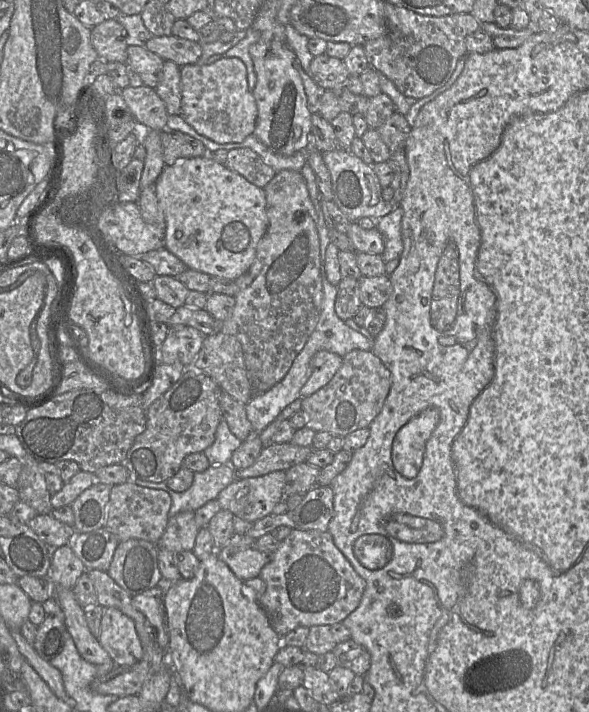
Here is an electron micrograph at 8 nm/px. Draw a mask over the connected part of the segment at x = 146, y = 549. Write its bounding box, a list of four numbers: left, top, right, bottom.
[107,540,163,597]

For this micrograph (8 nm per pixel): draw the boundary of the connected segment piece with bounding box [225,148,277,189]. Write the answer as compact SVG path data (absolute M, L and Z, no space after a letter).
M250 148L230 150L225 165L230 170L243 176L250 183L262 189L265 188L277 173Z

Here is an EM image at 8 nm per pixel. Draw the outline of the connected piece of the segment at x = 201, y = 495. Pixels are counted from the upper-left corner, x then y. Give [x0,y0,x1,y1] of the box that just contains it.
[128,464,235,518]

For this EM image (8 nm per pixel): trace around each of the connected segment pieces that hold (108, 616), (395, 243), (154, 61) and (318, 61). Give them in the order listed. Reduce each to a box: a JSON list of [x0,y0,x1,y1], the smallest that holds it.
[[99,607,143,666],[376,206,403,262],[126,46,164,89],[308,54,350,90]]

